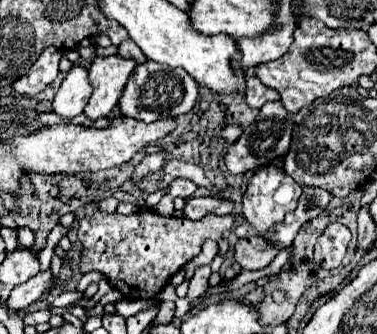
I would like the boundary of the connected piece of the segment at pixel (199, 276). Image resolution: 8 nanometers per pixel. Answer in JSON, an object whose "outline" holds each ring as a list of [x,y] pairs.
{"outline":[[[201,266],[195,270],[193,278],[189,280],[189,290],[187,290],[187,298],[189,300],[195,300],[197,296],[201,296],[205,292],[205,288],[209,286],[207,280],[209,280],[209,274],[211,274],[211,268],[209,266]]]}

